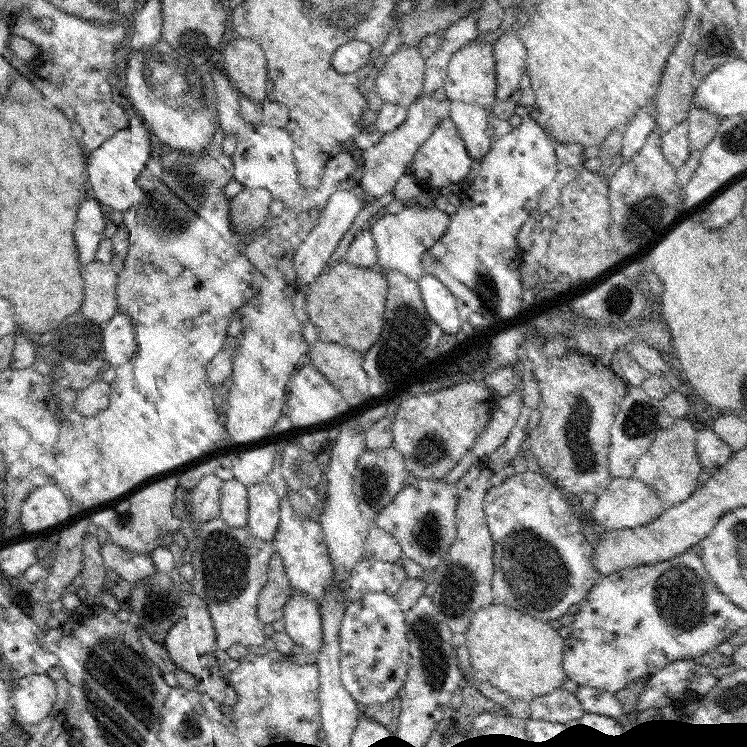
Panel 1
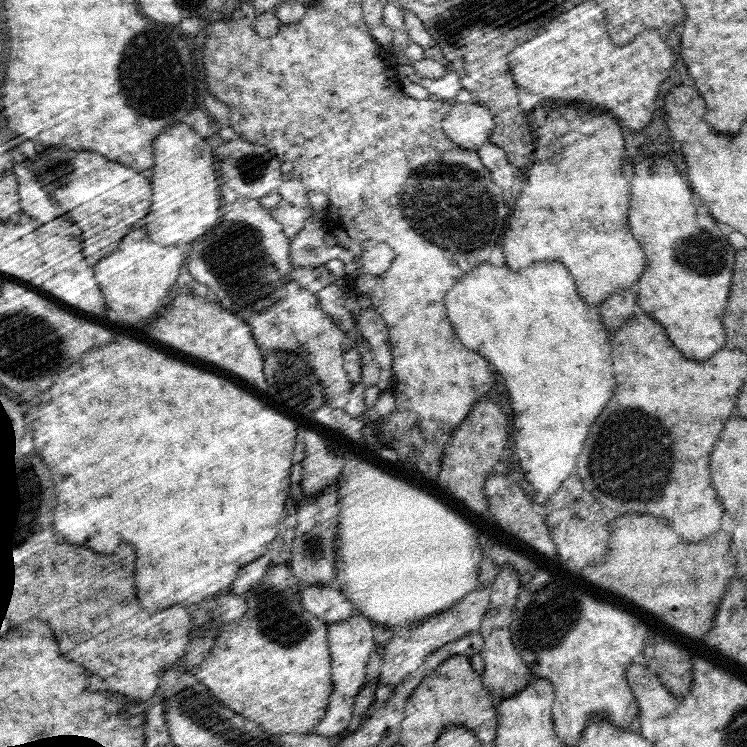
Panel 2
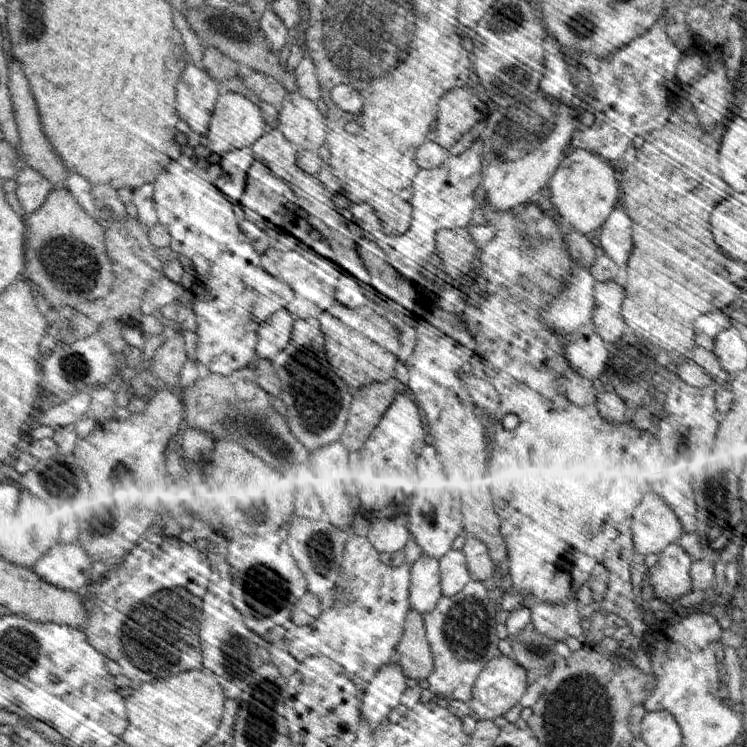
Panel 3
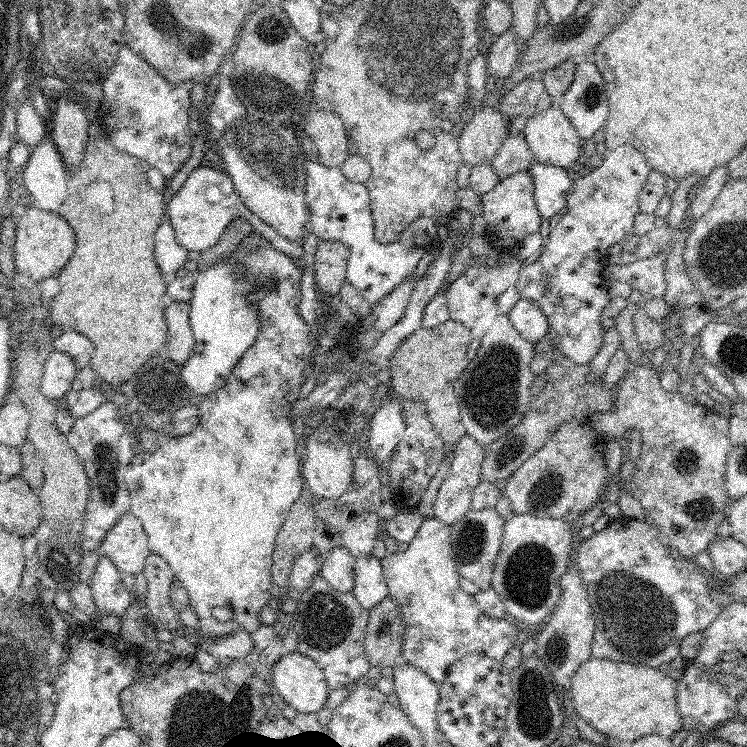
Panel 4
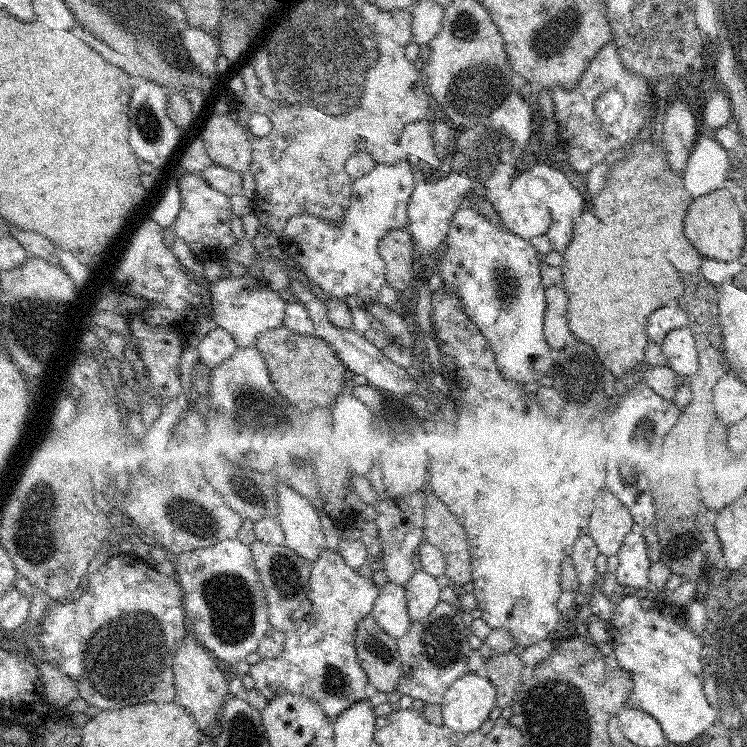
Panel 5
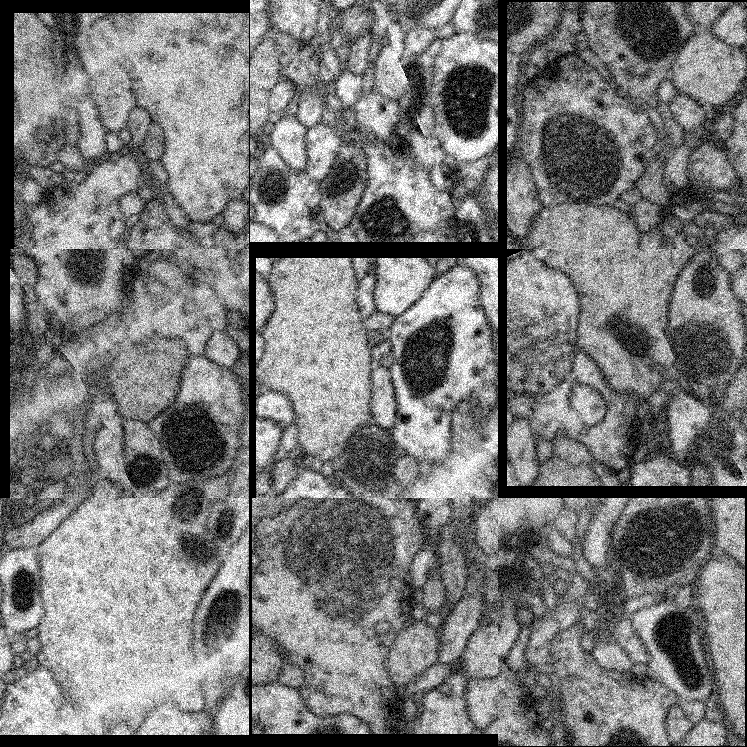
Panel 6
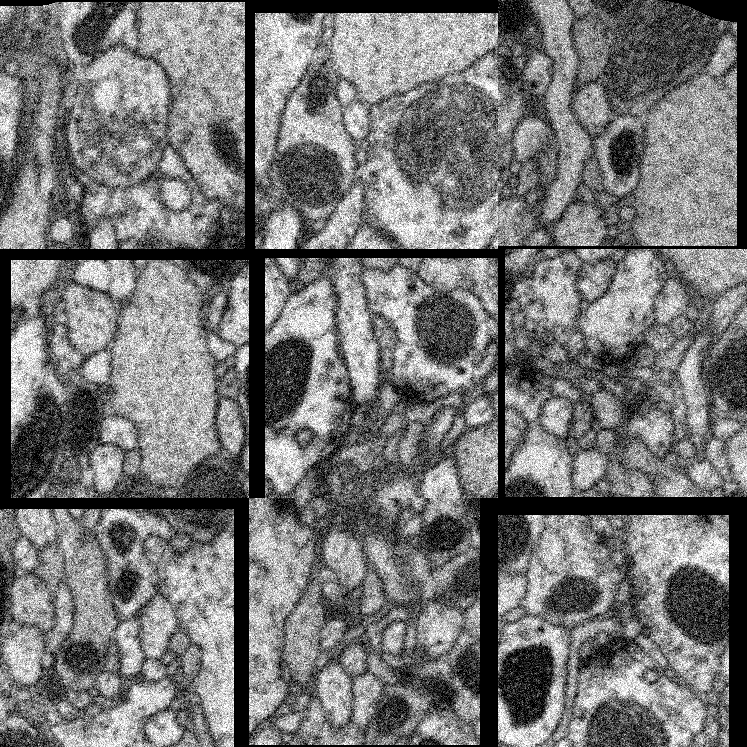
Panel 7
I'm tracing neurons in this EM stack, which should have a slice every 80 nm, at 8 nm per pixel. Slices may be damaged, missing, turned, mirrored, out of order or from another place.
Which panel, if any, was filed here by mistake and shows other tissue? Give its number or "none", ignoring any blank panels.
2

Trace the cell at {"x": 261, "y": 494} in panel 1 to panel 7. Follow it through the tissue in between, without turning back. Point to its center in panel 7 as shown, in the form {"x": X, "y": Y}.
{"x": 367, "y": 692}

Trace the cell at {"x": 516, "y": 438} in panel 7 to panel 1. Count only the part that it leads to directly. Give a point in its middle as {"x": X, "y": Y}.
{"x": 348, "y": 305}

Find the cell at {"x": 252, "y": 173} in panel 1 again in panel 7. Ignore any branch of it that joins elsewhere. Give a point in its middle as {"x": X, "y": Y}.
{"x": 445, "y": 342}

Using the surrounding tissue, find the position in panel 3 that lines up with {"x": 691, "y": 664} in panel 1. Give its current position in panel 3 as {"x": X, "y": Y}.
{"x": 1, "y": 724}

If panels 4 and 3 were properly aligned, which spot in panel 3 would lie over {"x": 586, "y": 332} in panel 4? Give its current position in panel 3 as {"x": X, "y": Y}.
{"x": 216, "y": 346}

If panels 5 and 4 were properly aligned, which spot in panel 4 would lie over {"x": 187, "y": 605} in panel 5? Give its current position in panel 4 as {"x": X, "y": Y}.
{"x": 569, "y": 570}

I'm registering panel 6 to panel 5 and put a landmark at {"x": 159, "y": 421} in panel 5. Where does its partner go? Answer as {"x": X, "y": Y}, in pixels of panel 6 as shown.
{"x": 518, "y": 669}

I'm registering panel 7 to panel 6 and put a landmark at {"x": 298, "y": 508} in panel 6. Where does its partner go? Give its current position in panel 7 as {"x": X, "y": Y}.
{"x": 411, "y": 90}

